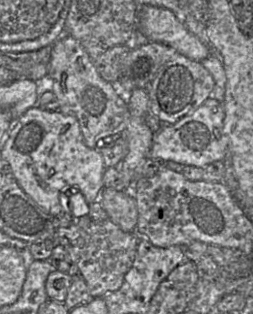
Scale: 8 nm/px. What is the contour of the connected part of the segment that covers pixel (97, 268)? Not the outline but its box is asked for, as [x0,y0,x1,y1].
[54,194,136,297]

